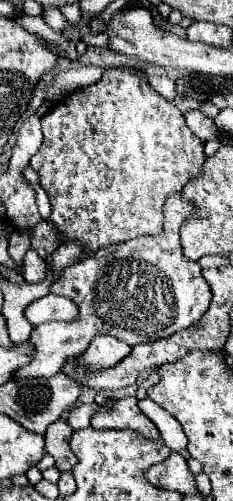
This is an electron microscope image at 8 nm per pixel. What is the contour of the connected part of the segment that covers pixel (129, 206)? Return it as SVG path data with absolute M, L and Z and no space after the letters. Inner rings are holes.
M111 69L95 85L63 97L41 117L41 127L43 143L29 165L37 171L39 183L49 195L49 223L55 225L63 241L79 241L85 257L121 241L161 233L167 197L181 193L185 183L203 173L203 141L185 125L183 113L155 93L145 77L125 69Z

